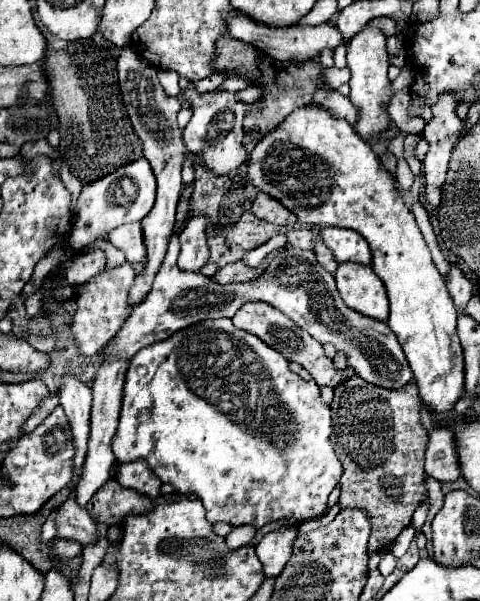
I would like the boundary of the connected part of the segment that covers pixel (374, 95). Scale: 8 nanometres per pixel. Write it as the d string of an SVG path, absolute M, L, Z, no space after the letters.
M367 27L359 31L349 43L347 43L347 67L351 71L349 79L349 99L357 107L357 121L355 121L355 131L363 139L373 139L383 135L389 129L389 103L391 97L397 91L409 91L415 81L416 71L412 67L404 67L400 75L394 80L389 81L387 77L387 47L385 47L385 35L379 29Z

